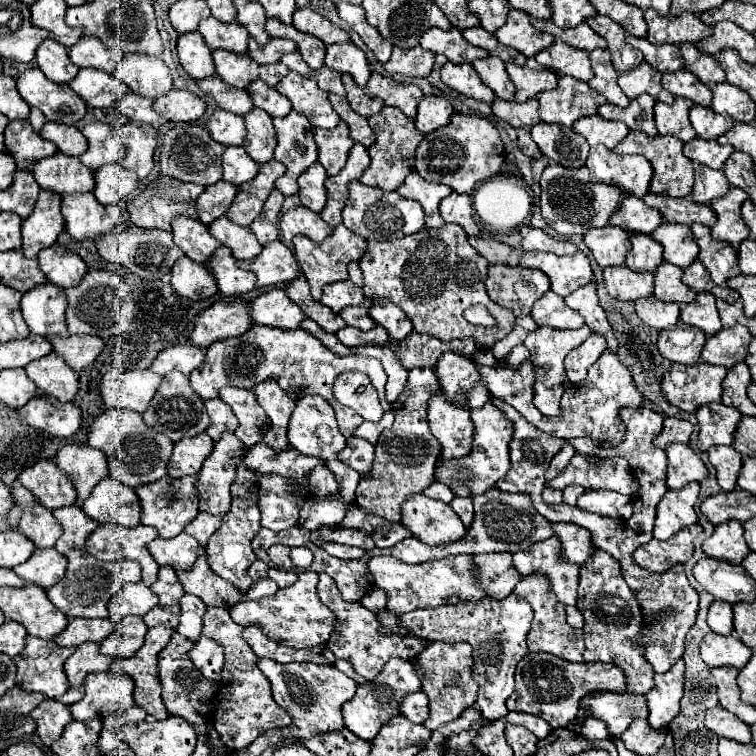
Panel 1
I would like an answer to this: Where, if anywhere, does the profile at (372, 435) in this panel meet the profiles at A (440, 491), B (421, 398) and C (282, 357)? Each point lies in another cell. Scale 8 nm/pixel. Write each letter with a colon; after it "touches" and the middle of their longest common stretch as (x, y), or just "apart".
A: apart
B: touches (387, 427)
C: touches (357, 427)

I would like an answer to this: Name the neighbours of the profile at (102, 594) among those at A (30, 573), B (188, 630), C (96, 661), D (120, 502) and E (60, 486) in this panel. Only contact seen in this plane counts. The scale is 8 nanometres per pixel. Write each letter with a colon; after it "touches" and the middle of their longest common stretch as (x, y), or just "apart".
A: touches (65, 569)
B: apart
C: apart
D: touches (88, 516)
E: touches (63, 506)

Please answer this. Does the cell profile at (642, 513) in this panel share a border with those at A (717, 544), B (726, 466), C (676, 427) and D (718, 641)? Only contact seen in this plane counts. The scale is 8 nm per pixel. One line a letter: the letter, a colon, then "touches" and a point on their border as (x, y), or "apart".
A: apart
B: apart
C: touches (657, 436)
D: apart

